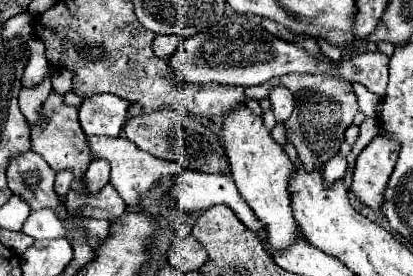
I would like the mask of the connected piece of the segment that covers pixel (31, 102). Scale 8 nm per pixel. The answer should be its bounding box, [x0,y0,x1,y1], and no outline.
[18,67,56,123]

